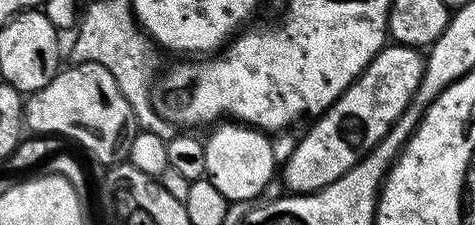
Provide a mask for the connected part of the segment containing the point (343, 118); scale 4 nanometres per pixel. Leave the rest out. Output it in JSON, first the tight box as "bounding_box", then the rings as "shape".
{"bounding_box":[281,45,424,194],"shape":[[[386,45],[338,100],[312,123],[316,124],[300,138],[291,157],[284,164],[282,161],[281,180],[283,176],[283,184],[287,187],[284,189],[291,194],[320,192],[372,152],[414,101],[423,77],[424,63],[422,53],[416,48]]]}

